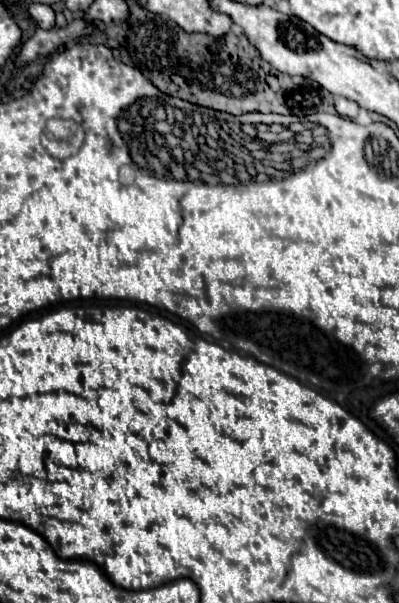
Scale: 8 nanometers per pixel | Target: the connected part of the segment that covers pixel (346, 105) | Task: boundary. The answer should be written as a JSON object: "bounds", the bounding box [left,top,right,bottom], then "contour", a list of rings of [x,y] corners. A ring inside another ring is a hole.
{"bounds":[335,98,359,119],"contour":[[[341,98],[335,101],[335,109],[339,115],[355,119],[358,115],[359,106],[354,101]]]}

